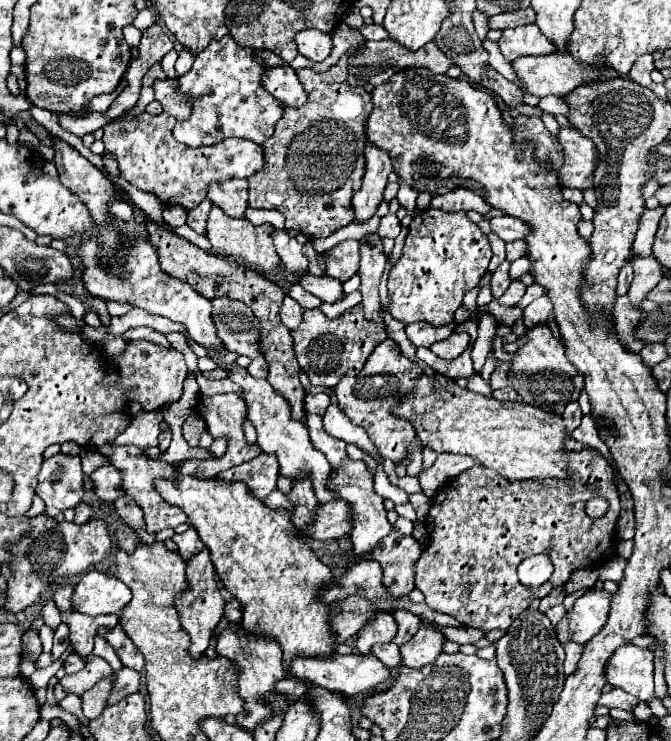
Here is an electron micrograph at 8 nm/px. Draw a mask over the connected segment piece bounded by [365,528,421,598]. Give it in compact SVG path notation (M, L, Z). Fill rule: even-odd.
M395 528L377 544L377 548L365 556L375 560L383 568L383 584L393 598L407 596L415 588L415 564L421 556L421 546L413 536L405 536Z

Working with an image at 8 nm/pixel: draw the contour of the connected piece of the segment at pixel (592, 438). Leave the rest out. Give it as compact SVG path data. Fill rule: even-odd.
M583 418L581 426L573 430L571 438L577 440L577 442L581 442L581 444L585 444L585 446L593 446L593 448L595 448L603 458L607 458L607 462L611 464L609 448L607 448L607 444L597 436L597 428L595 428L595 424L593 424L591 418Z

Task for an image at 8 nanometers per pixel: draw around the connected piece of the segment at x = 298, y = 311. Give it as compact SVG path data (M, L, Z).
M285 296L283 308L279 310L281 322L283 322L289 330L293 330L293 328L297 328L297 326L301 324L301 314L303 314L303 308L301 308L291 296Z

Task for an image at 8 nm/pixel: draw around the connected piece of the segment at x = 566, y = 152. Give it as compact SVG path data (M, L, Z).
M561 126L557 140L563 148L563 168L559 170L561 186L589 190L593 186L593 170L597 166L593 142L567 126Z

